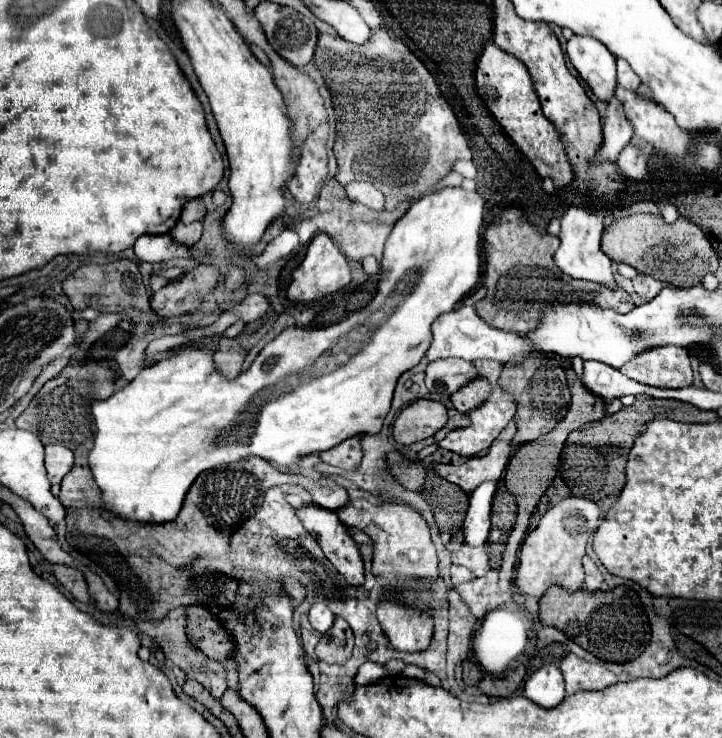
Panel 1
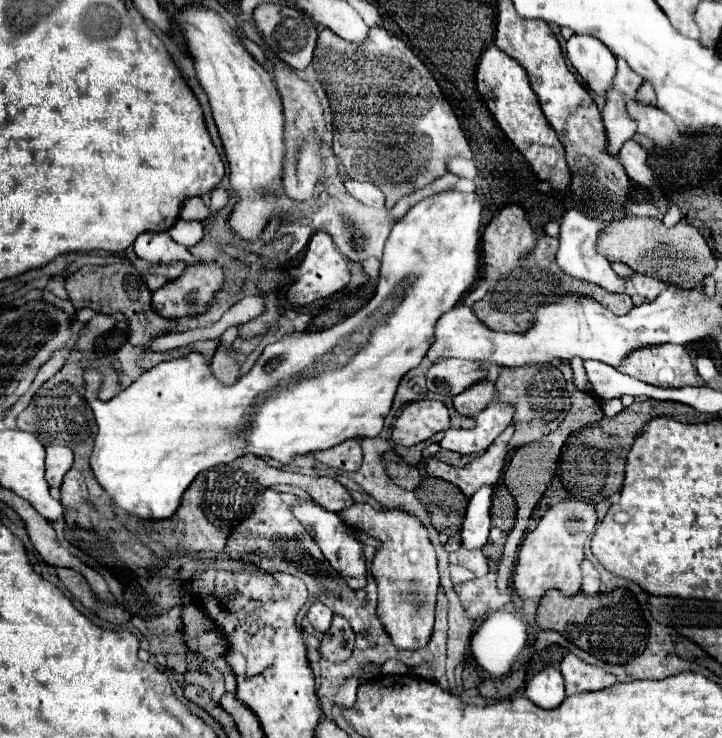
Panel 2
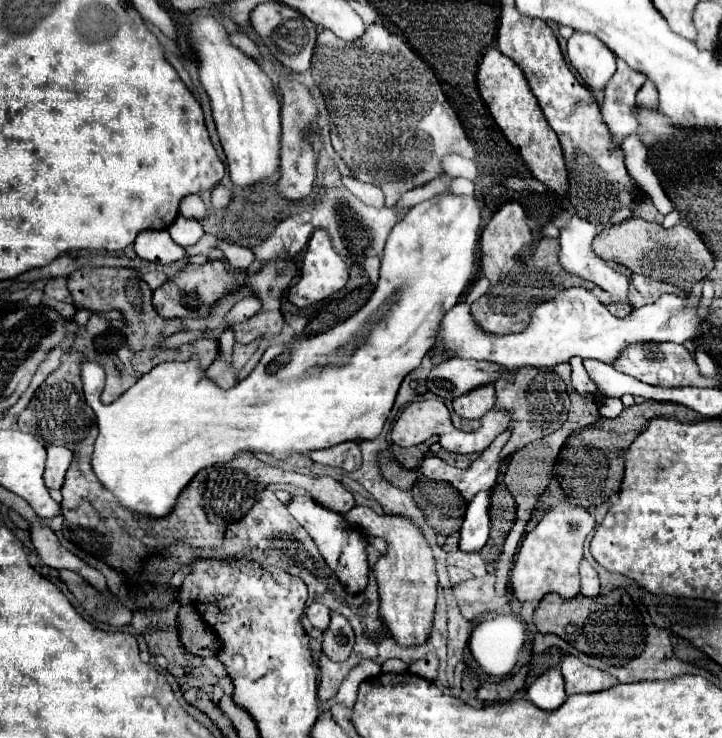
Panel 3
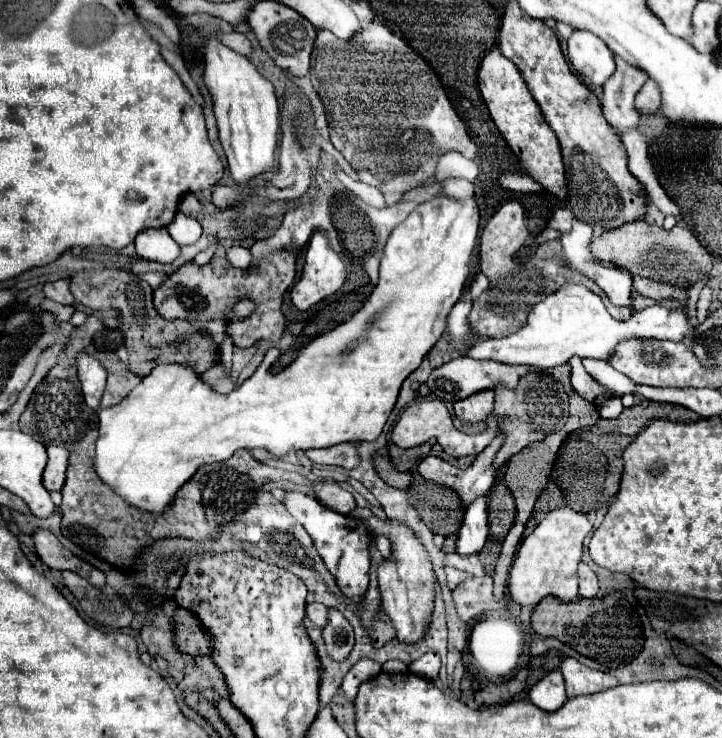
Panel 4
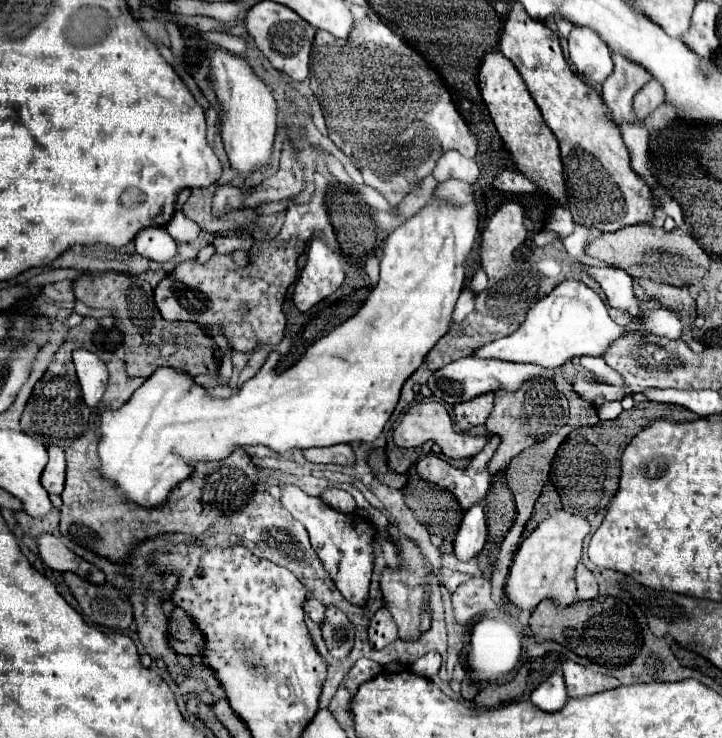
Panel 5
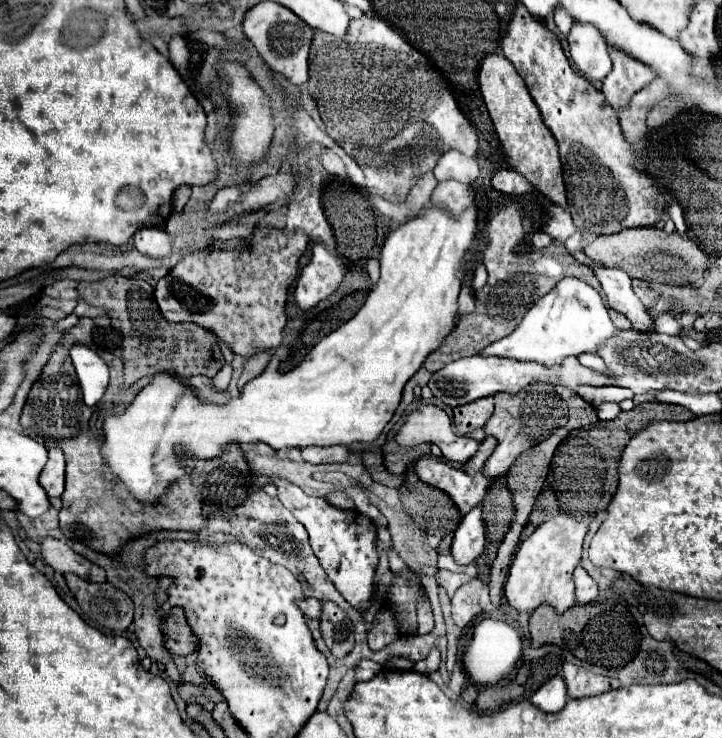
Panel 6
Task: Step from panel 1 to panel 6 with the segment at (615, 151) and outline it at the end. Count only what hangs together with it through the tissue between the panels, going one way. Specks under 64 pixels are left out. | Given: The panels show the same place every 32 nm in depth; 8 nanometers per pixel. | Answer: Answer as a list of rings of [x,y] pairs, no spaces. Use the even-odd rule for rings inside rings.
[[[608,46],[608,52],[612,58],[612,72],[604,78],[602,92],[608,100],[608,104],[616,112],[620,112],[626,108],[632,94],[636,94],[638,90],[642,90],[656,78],[656,72],[652,72],[652,68],[648,68],[648,64],[644,64],[612,46]]]

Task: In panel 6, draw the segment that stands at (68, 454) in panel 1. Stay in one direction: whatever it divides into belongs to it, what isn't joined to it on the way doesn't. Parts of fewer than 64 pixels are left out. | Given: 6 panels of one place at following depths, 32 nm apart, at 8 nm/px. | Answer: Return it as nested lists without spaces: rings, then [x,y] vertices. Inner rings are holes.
[[[50,448],[50,458],[38,476],[40,486],[50,498],[62,496],[64,492],[64,454],[60,448]]]

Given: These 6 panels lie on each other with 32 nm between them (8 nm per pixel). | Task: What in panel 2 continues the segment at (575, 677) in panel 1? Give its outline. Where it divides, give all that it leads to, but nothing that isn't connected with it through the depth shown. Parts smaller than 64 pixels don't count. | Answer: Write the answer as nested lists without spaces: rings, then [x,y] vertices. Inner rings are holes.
[[[566,654],[560,662],[562,676],[566,680],[566,694],[578,694],[578,692],[594,692],[604,690],[612,684],[616,684],[616,676],[608,674],[606,670],[598,666],[590,666],[582,662],[574,654]]]

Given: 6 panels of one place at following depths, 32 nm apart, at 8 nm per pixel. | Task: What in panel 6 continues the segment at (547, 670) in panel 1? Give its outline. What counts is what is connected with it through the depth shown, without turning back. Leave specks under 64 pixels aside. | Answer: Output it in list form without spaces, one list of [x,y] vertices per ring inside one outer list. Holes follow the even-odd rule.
[[[556,674],[554,678],[550,678],[544,686],[540,686],[534,694],[532,694],[532,704],[544,712],[558,712],[564,708],[568,696],[566,696],[566,684],[564,678],[560,674]]]

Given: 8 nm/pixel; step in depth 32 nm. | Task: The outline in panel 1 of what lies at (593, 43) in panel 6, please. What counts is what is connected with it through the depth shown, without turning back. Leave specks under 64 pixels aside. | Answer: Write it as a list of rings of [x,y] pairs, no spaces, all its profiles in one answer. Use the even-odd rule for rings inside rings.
[[[574,34],[566,44],[566,54],[596,98],[608,102],[616,88],[616,58],[610,50],[596,38]]]

